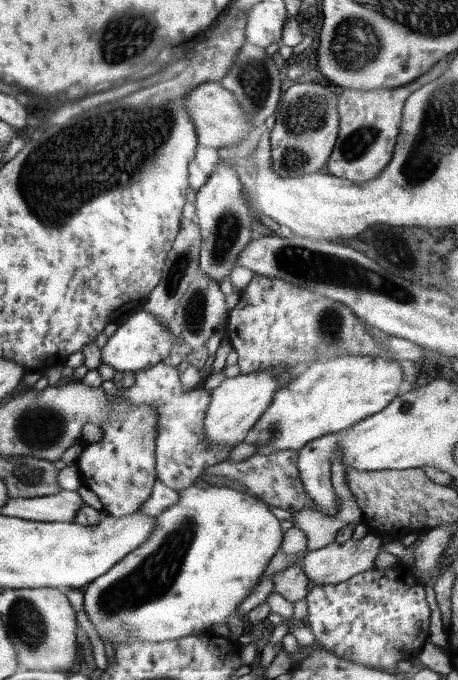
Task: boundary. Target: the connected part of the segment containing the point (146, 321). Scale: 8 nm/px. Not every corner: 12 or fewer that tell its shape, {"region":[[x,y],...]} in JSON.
{"region":[[142,309],[100,349],[123,373],[169,360],[178,339]]}

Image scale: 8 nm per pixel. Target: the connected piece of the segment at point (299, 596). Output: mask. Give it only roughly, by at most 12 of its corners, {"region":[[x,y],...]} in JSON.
{"region":[[300,564],[272,576],[274,590],[288,602],[308,594],[310,579]]}

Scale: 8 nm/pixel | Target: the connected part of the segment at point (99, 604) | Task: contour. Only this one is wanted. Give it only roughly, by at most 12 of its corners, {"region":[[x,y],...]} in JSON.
{"region":[[188,486],[88,583],[104,644],[244,631],[280,521]]}

